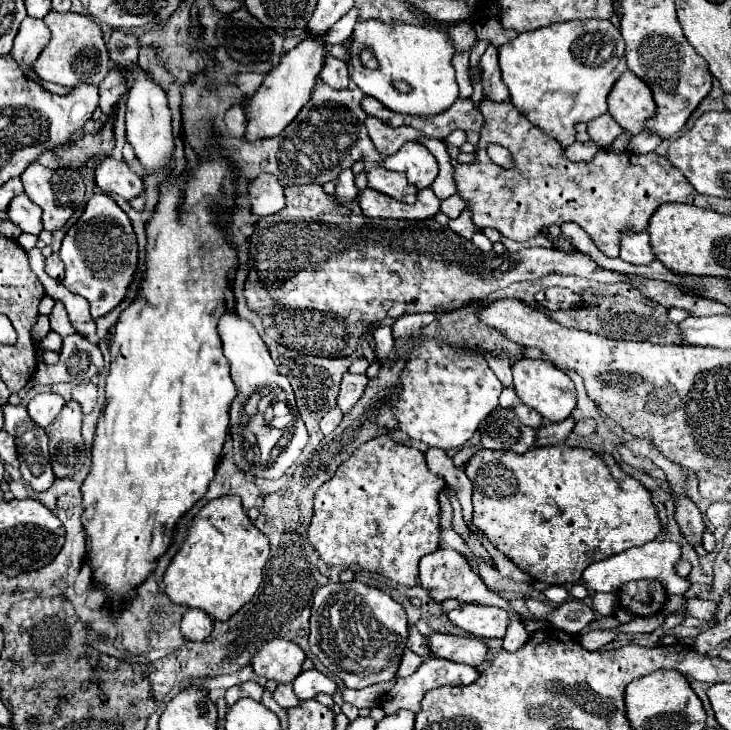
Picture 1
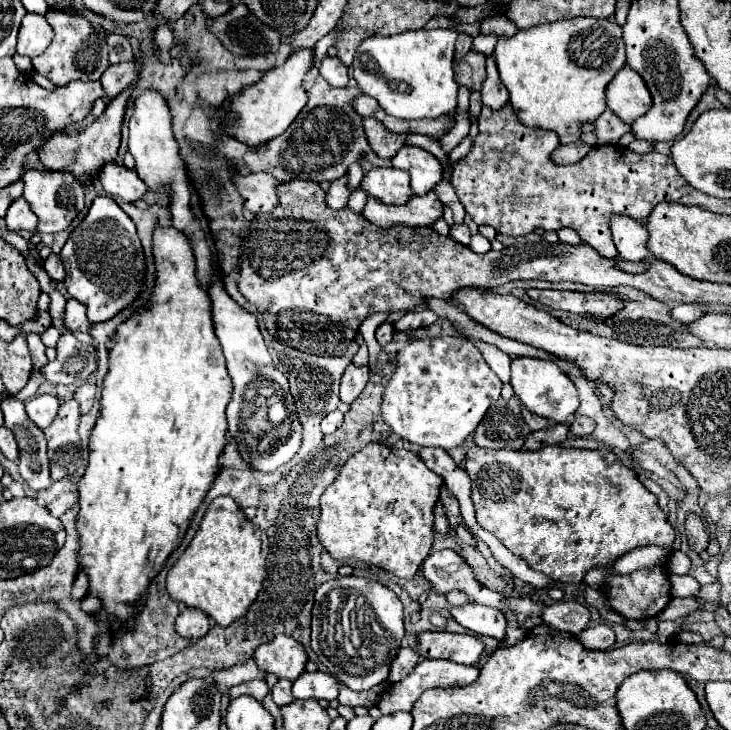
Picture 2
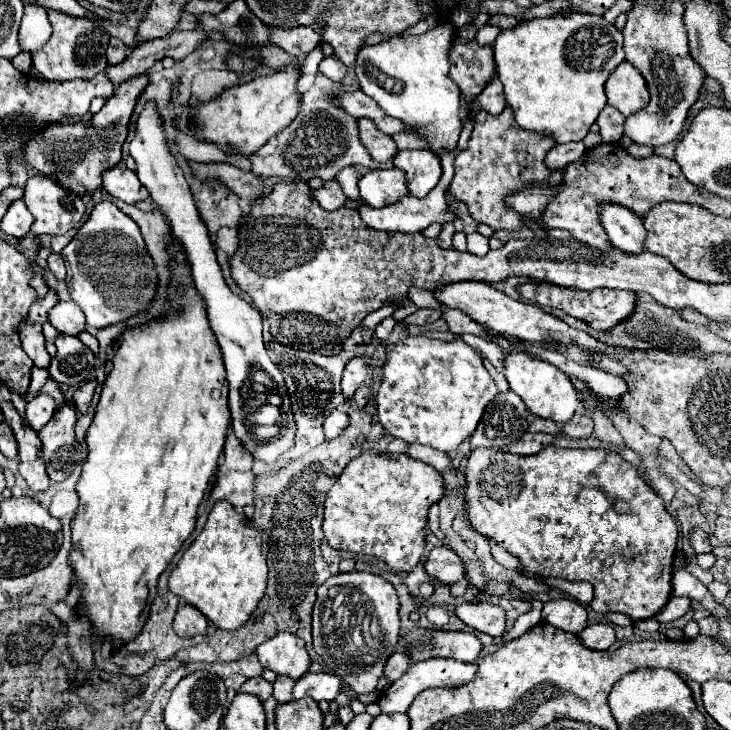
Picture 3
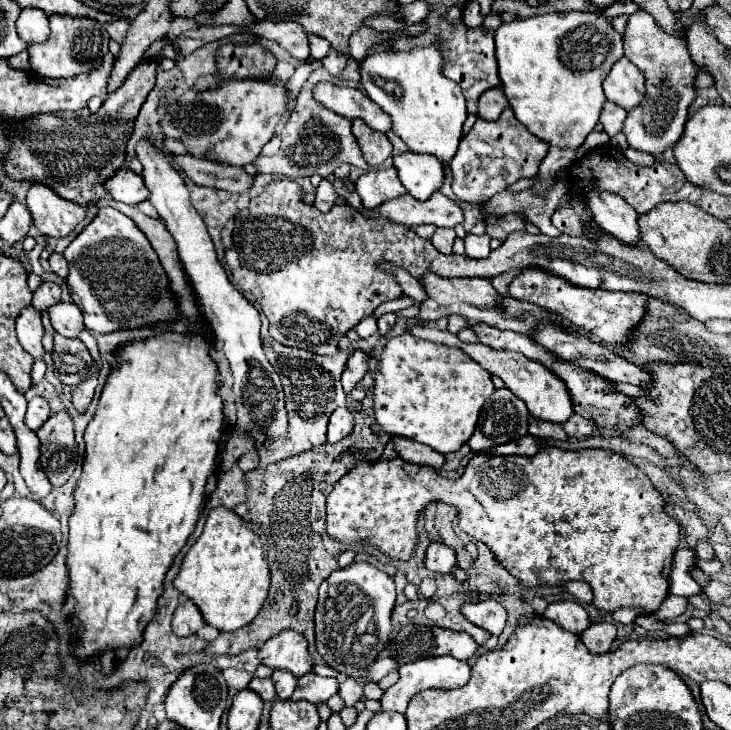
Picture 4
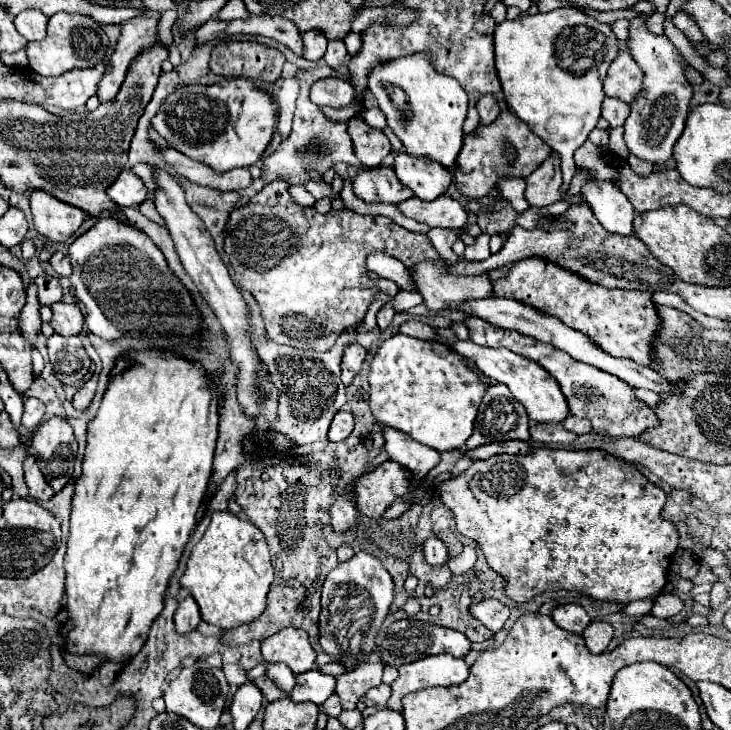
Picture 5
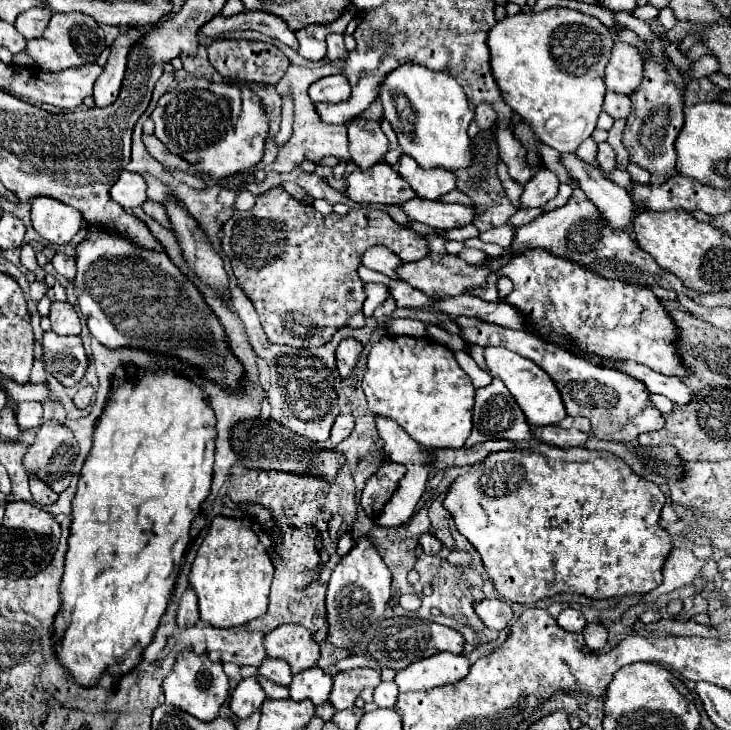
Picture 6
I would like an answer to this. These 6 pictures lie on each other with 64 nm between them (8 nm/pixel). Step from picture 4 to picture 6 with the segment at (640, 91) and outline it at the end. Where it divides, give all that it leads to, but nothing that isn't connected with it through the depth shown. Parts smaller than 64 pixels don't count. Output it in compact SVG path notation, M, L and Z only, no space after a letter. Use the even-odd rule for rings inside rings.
M616 40L612 60L606 68L606 90L630 96L642 82L642 60L634 46Z

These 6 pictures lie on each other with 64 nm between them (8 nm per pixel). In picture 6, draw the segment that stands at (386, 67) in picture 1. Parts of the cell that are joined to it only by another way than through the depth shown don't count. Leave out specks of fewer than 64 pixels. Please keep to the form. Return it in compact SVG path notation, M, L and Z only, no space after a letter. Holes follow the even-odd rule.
M406 62L384 76L378 98L384 106L384 118L398 136L402 152L412 156L422 168L442 166L452 172L472 164L472 138L466 134L466 126L474 118L474 112L468 108L462 86L452 76L428 70L416 62ZM394 94L402 94L408 100L406 108L396 108Z

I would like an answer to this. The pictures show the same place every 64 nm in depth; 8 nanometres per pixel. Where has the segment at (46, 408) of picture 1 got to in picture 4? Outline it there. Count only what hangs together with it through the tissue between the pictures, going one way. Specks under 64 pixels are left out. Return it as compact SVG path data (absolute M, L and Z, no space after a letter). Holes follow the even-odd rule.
M36 396L32 400L28 400L28 410L26 410L26 426L32 428L34 432L48 420L50 416L50 402L42 396Z

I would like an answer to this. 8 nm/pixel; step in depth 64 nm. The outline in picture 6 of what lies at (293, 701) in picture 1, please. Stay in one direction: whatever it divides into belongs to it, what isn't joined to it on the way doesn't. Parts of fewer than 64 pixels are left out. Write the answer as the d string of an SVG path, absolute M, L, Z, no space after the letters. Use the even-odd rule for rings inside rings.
M266 658L262 662L262 666L258 668L258 672L262 676L266 676L268 680L272 680L276 684L282 684L282 686L290 686L290 682L292 682L292 672L290 672L290 668L288 668L288 664L284 660Z

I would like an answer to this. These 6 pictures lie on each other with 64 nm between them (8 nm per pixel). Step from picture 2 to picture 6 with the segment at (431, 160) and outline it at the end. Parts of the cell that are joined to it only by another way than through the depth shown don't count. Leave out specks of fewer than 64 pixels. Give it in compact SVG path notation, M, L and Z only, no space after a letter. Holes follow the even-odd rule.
M406 154L400 156L396 170L400 178L404 178L412 186L412 190L426 200L438 200L440 196L456 188L456 176L452 172L438 166L422 168L420 164L416 164L416 160Z

